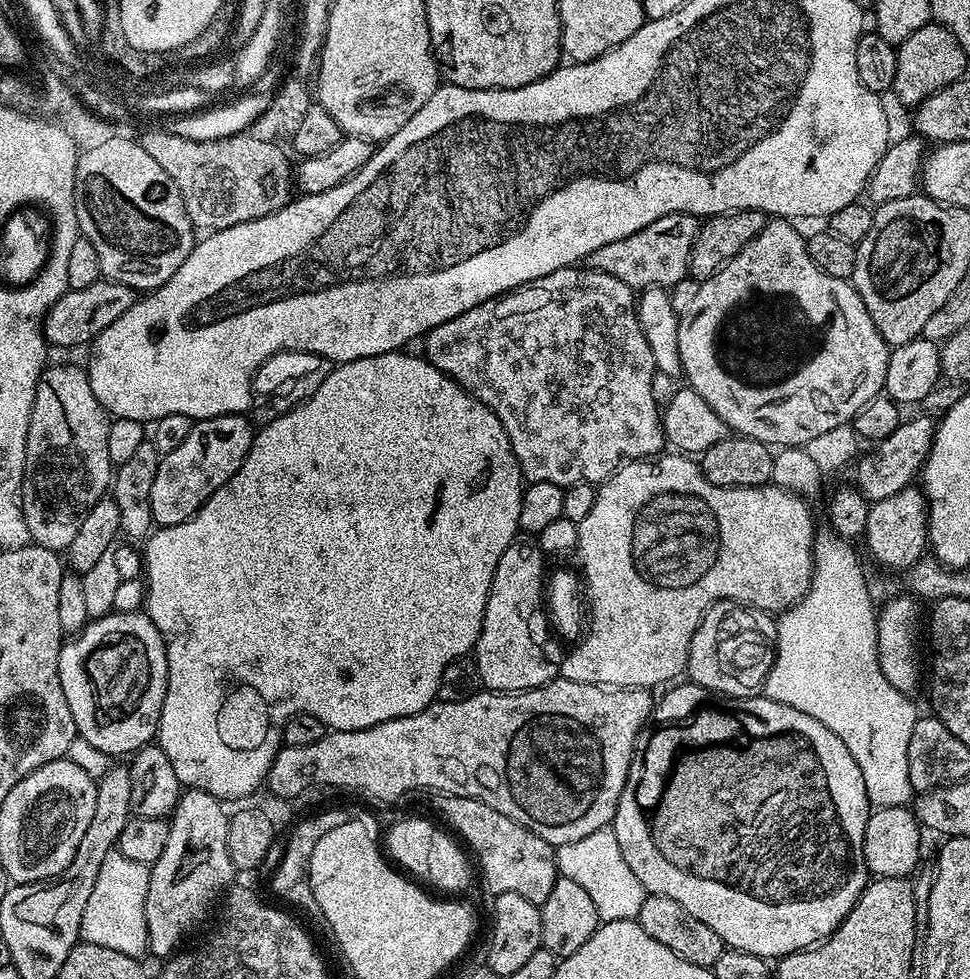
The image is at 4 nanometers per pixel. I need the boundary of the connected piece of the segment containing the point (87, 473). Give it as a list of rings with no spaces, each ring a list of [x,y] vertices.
[[[54,364],[45,367],[44,371],[40,373],[40,381],[34,394],[34,406],[30,414],[30,430],[26,434],[26,462],[28,465],[24,467],[24,481],[22,482],[22,494],[24,495],[22,514],[26,518],[26,530],[30,530],[32,535],[31,543],[41,544],[50,550],[63,553],[78,535],[78,526],[82,526],[82,518],[86,518],[86,514],[98,501],[105,499],[112,483],[114,466],[110,462],[110,450],[106,447],[106,438],[110,435],[110,413],[100,405],[98,398],[94,398],[94,390],[90,386],[87,371],[81,365],[79,368],[76,364]]]

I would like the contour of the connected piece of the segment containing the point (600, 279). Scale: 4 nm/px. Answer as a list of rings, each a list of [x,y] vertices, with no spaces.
[[[587,266],[559,268],[558,270],[554,270],[554,274],[546,274],[542,278],[531,280],[530,283],[525,284],[522,288],[514,288],[511,292],[504,293],[503,296],[490,298],[486,302],[482,302],[478,306],[466,310],[466,314],[458,314],[458,318],[450,318],[450,322],[442,322],[442,326],[434,326],[434,330],[430,330],[427,336],[423,337],[422,345],[424,344],[424,349],[422,349],[422,352],[435,368],[442,370],[442,374],[446,374],[452,380],[457,380],[475,400],[482,402],[490,410],[494,410],[494,414],[502,422],[502,426],[510,438],[510,446],[514,450],[514,458],[518,462],[521,477],[523,477],[525,481],[554,482],[562,489],[569,488],[571,484],[594,484],[599,486],[603,484],[605,480],[609,480],[609,478],[616,473],[617,468],[621,468],[624,464],[627,464],[629,460],[647,460],[651,457],[661,455],[666,448],[662,408],[661,405],[656,403],[656,399],[654,398],[654,386],[652,385],[654,382],[654,374],[657,371],[654,366],[654,354],[650,354],[650,346],[646,343],[646,336],[642,334],[642,326],[636,317],[636,301],[637,297],[634,295],[634,290],[630,286],[626,286],[626,282],[618,282],[618,278],[614,278],[605,272],[600,272],[597,268],[589,268]]]

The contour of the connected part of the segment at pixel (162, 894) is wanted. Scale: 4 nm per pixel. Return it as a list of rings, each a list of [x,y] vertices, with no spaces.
[[[190,788],[181,791],[180,800],[176,803],[176,808],[170,817],[168,825],[170,838],[166,838],[166,850],[162,850],[158,862],[150,866],[148,873],[146,934],[148,935],[148,951],[153,957],[156,955],[160,956],[159,958],[167,958],[173,955],[185,943],[184,935],[194,931],[196,924],[203,922],[204,915],[212,908],[212,903],[214,908],[233,883],[234,869],[226,846],[229,813],[224,812],[224,808],[225,805],[206,790]]]

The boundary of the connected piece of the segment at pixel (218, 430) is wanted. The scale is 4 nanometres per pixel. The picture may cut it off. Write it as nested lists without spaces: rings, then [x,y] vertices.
[[[244,414],[195,421],[182,446],[160,457],[160,464],[154,474],[154,486],[150,486],[153,525],[162,528],[178,526],[178,522],[186,522],[186,518],[194,515],[208,501],[210,494],[214,494],[214,490],[225,484],[238,470],[238,466],[242,466],[252,445],[253,435],[253,421]]]

